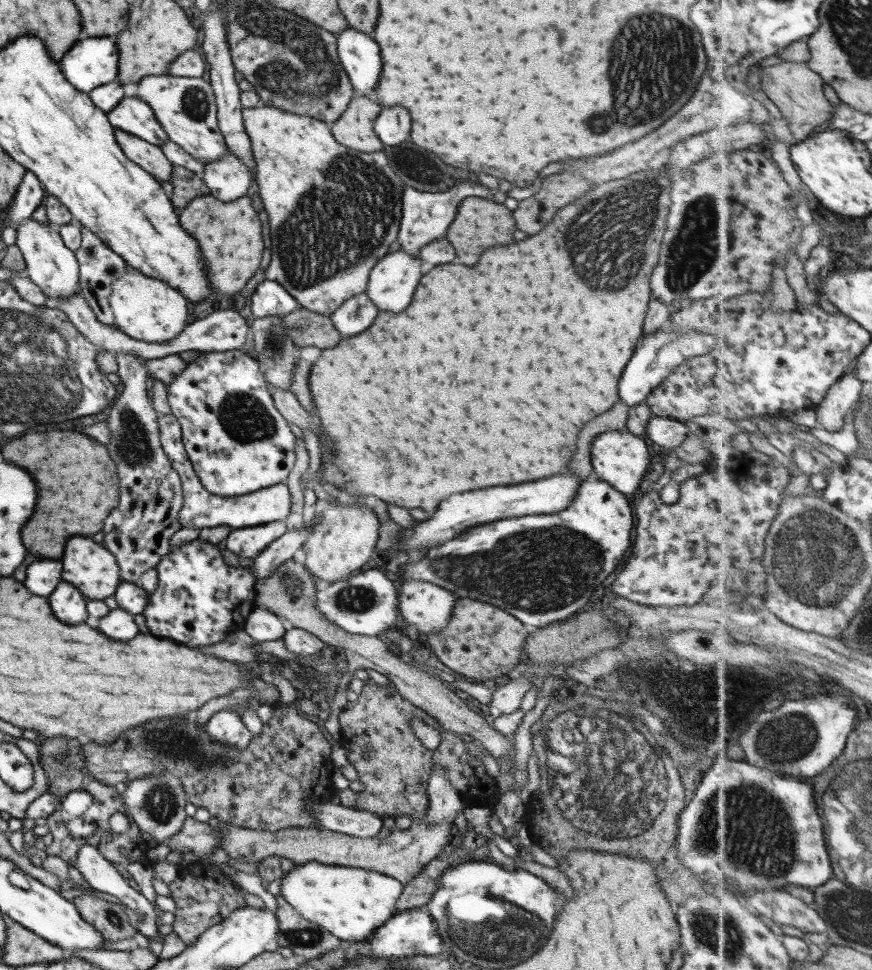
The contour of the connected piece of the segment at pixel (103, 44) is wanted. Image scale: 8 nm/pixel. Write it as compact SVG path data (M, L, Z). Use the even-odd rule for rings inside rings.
M82 35L66 54L59 60L59 68L66 81L74 88L89 93L98 86L117 80L118 77L118 47L111 37L88 37Z

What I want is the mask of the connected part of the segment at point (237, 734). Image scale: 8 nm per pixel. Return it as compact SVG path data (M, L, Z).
M232 710L216 712L208 720L206 730L210 732L213 741L230 745L240 750L245 749L253 737L253 734L246 728L246 724L242 722L242 718Z

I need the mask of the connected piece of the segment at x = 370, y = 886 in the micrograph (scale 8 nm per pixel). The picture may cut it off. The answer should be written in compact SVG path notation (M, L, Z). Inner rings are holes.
M315 860L295 865L284 874L280 885L280 895L302 918L350 944L366 942L366 938L370 938L384 922L399 913L396 902L402 896L402 891L403 884L387 874L363 868L327 865Z

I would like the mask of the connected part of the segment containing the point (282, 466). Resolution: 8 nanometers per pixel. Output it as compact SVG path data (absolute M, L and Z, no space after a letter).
M243 348L201 353L166 387L171 414L182 427L182 443L204 489L224 497L241 497L286 483L296 462L294 445L297 437L275 407L259 362Z

